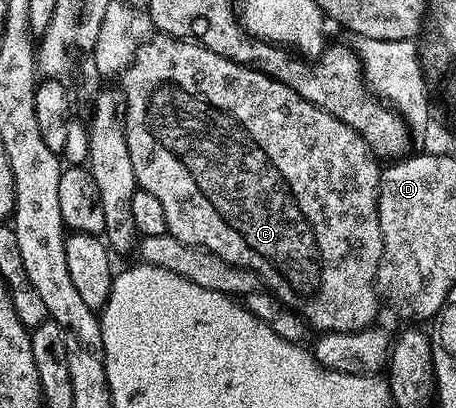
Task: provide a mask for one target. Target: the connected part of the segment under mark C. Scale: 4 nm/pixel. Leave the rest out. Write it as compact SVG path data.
M152 35L149 41L135 46L132 61L119 74L122 94L122 126L126 151L130 157L130 167L134 169L137 186L143 192L154 195L162 207L164 228L177 237L183 245L193 246L205 253L222 259L241 269L251 269L261 282L264 281L270 293L283 306L287 306L321 334L358 333L369 328L376 317L378 294L376 272L384 254L382 231L378 223L378 195L382 165L375 153L364 142L364 136L342 123L325 109L298 96L292 88L268 77L259 69L239 65L226 59L206 46L191 39Z

